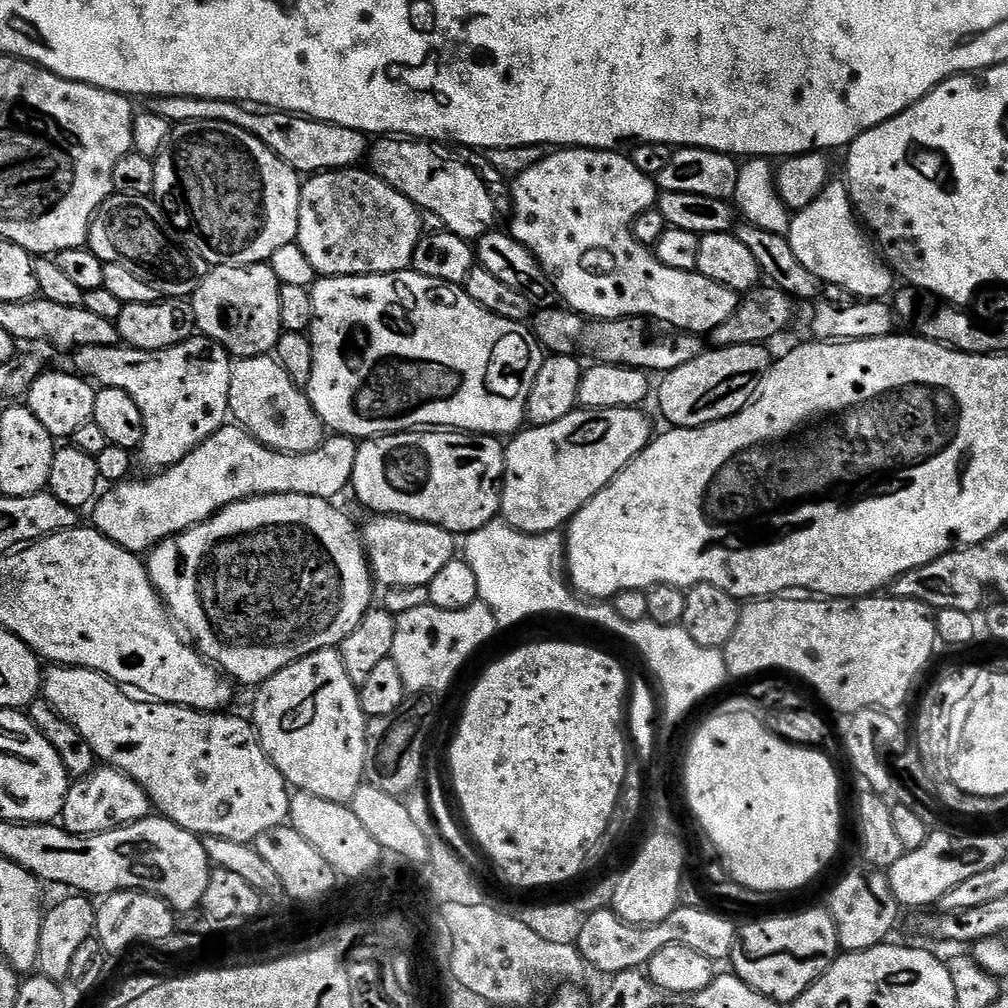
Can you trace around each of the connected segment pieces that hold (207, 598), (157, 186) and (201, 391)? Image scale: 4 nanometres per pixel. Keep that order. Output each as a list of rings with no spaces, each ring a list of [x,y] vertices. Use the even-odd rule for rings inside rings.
[[[298,494],[253,496],[250,500],[239,500],[237,504],[229,504],[206,522],[195,524],[192,528],[179,532],[147,553],[148,577],[152,579],[152,585],[156,588],[160,599],[164,601],[164,607],[170,613],[171,619],[177,625],[184,624],[183,631],[194,641],[196,651],[209,664],[219,668],[225,676],[235,681],[237,685],[259,686],[286,666],[310,655],[311,652],[317,652],[323,648],[336,648],[346,638],[346,634],[350,634],[350,630],[354,630],[354,626],[358,626],[358,622],[362,622],[362,618],[367,614],[369,608],[373,607],[374,577],[372,569],[368,567],[368,555],[364,553],[364,541],[358,528],[355,528],[335,508],[336,506],[335,503],[322,498],[299,496]]]
[[[226,122],[177,124],[163,150],[154,157],[152,196],[168,215],[177,237],[202,254],[210,266],[263,264],[271,261],[274,250],[296,243],[301,187],[301,173],[272,153],[257,136]]]
[[[194,335],[166,350],[147,352],[127,346],[86,346],[71,353],[71,371],[100,388],[124,390],[142,412],[144,433],[138,449],[152,470],[182,462],[229,419],[230,374],[233,357],[207,336]]]

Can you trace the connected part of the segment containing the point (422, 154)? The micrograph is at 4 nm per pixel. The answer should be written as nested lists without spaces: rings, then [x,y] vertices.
[[[380,138],[380,140],[371,145],[370,148],[370,163],[371,171],[375,172],[377,176],[382,177],[386,183],[390,186],[394,186],[394,190],[398,190],[406,198],[410,198],[410,202],[414,202],[416,207],[423,210],[425,213],[428,212],[432,216],[437,216],[441,220],[443,227],[447,231],[452,232],[458,238],[467,240],[469,242],[475,242],[480,239],[480,237],[486,235],[487,232],[493,231],[497,227],[496,224],[496,196],[492,193],[492,188],[488,185],[487,176],[490,176],[490,169],[488,167],[487,159],[479,151],[469,150],[467,148],[462,148],[459,146],[449,146],[444,142],[429,142],[427,140],[417,140],[415,138]]]

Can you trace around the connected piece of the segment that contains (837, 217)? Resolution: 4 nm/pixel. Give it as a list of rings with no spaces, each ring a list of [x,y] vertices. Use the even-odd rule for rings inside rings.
[[[829,182],[822,194],[810,202],[810,206],[792,216],[792,225],[786,238],[794,254],[798,254],[798,262],[802,262],[806,270],[828,284],[846,289],[849,297],[878,300],[887,297],[888,291],[893,291],[894,273],[866,235],[852,206],[852,199],[848,196],[847,183]]]

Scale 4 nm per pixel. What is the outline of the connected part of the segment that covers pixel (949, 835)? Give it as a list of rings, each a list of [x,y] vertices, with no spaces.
[[[932,830],[929,831],[926,842],[922,842],[922,846],[918,846],[918,850],[905,852],[902,858],[898,858],[898,862],[894,862],[892,868],[887,869],[890,890],[896,901],[905,909],[928,910],[939,905],[941,898],[950,890],[954,890],[954,886],[966,882],[966,878],[970,878],[982,870],[990,870],[990,866],[998,866],[1005,859],[1004,844],[996,836],[959,836],[956,832]]]

